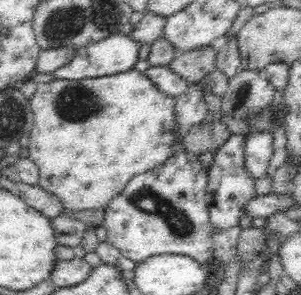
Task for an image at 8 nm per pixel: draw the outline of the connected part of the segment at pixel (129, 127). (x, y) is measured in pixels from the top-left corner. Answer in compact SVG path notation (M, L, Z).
M135 69L100 78L86 78L82 80L55 79L46 83L38 83L37 89L29 101L33 110L34 125L30 132L30 143L27 149L29 150L29 159L36 164L39 170L37 185L46 192L57 196L60 202L62 202L62 206L68 208L68 210L96 211L106 208L106 205L124 190L126 183L133 176L164 164L164 161L174 154L171 148L174 146L174 142L178 140L174 114L175 97L160 92L160 89L156 88L156 85L148 79L148 76L142 72L137 72Z

